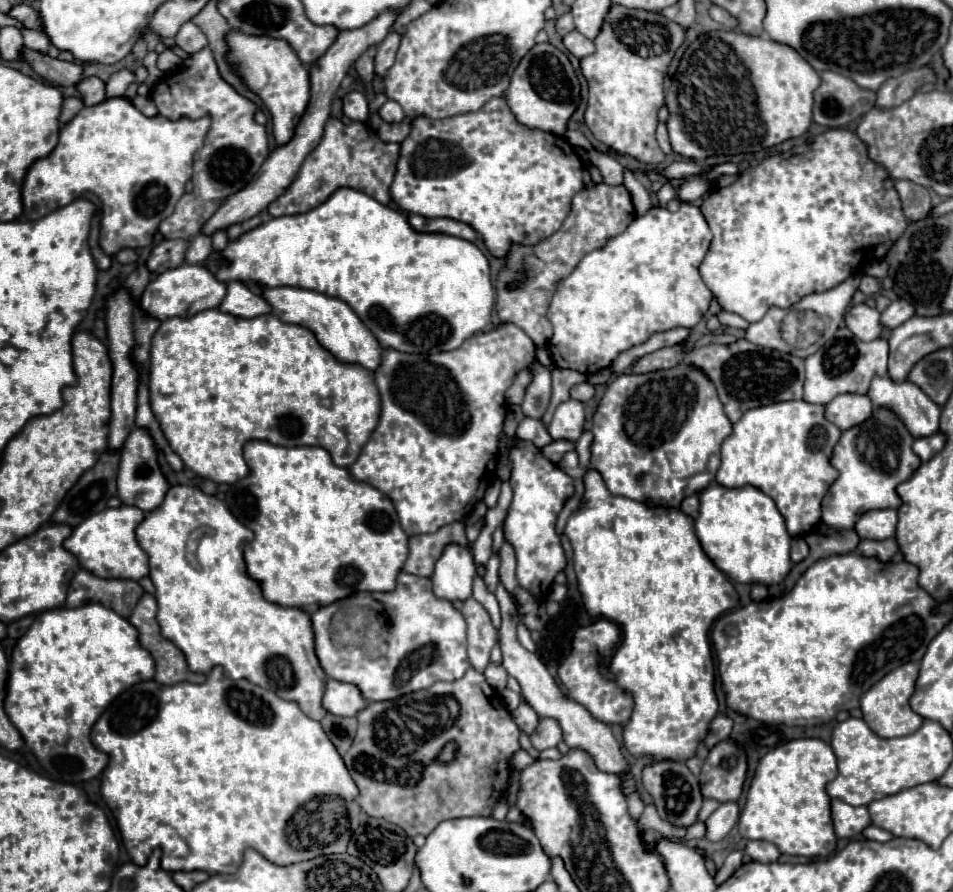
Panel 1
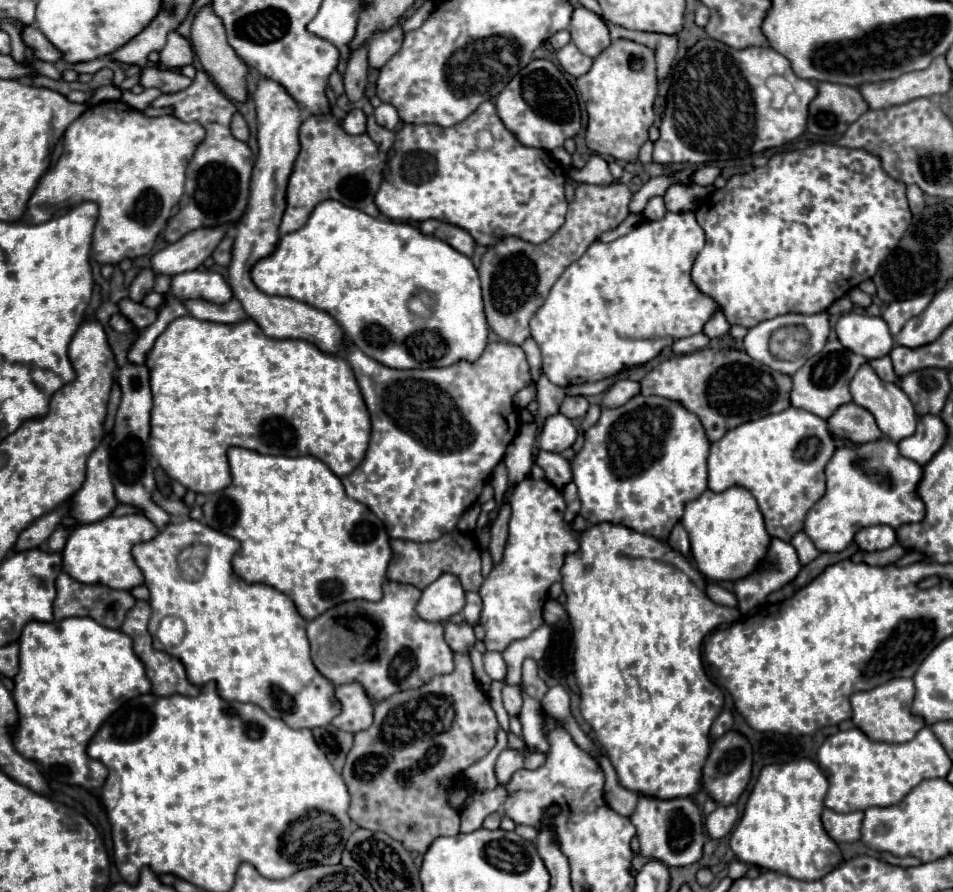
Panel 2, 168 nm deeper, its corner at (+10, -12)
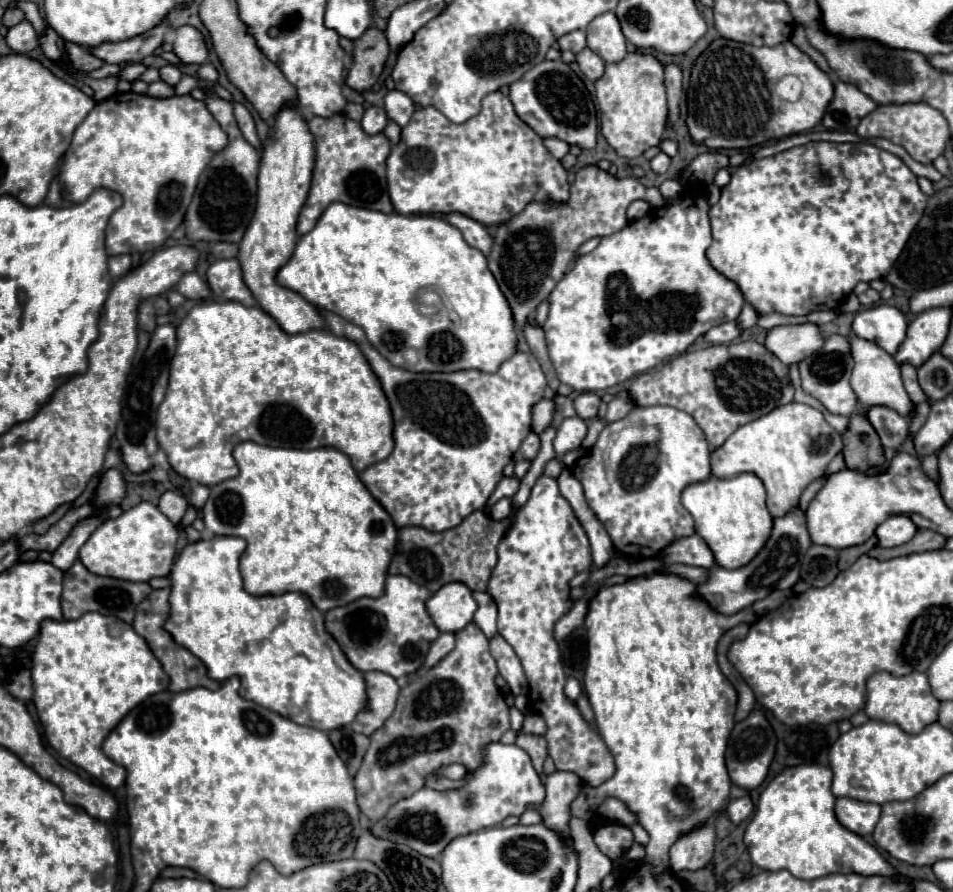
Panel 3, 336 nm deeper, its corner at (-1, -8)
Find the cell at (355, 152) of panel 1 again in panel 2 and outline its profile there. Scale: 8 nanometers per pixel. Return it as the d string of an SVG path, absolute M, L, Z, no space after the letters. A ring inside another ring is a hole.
M330 114L310 116L300 128L300 144L302 150L296 158L294 172L288 182L288 208L280 224L282 236L300 230L306 224L314 206L322 200L342 200L342 204L350 208L366 206L366 214L380 216L374 204L374 196L380 188L384 158L368 134L346 134L340 126L340 120Z

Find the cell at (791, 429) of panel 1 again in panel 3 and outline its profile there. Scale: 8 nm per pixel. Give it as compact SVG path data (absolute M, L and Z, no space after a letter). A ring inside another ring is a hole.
M789 402L737 428L725 444L711 454L711 472L717 478L735 478L743 472L755 474L765 484L767 508L771 516L781 518L799 506L801 492L813 480L825 476L827 464L841 448L841 434L825 422L819 410L807 404Z

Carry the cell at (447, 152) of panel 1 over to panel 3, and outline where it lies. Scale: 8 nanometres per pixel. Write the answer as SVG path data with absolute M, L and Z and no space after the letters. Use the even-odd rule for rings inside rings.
M491 92L483 98L483 108L477 116L463 124L453 124L435 108L417 108L411 122L401 130L401 142L387 158L387 184L395 212L399 214L465 214L483 226L499 226L511 216L523 212L529 202L567 204L569 182L567 170L545 148L537 136L513 110L513 104L501 92Z

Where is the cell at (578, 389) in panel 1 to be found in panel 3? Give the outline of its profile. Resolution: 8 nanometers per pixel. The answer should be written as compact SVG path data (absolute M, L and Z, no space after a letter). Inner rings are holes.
M583 392L575 398L575 410L581 418L595 418L597 416L597 408L601 404L601 398L595 392Z

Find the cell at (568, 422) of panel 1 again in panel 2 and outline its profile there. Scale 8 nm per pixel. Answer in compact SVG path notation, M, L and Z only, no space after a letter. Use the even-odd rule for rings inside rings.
M556 414L544 422L544 432L540 434L538 448L560 454L562 450L570 448L574 440L576 440L576 428L572 426L572 422L564 414Z

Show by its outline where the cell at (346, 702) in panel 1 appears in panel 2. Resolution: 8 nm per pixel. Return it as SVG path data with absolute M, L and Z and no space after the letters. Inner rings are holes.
M350 682L336 688L336 696L342 702L342 712L332 720L332 724L344 732L362 732L372 726L374 720L374 700L364 692L362 684Z

